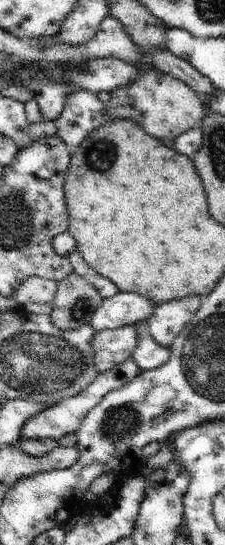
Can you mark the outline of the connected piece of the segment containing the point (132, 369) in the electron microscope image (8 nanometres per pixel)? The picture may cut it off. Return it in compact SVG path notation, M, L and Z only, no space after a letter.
M127 359L125 362L99 373L95 380L85 387L78 395L65 399L56 405L49 406L47 409L43 409L38 413L35 413L32 417L29 417L22 426L20 437L28 439L36 439L37 437L55 439L58 441L70 432L77 432L82 425L82 419L84 419L89 411L103 400L103 397L111 391L120 389L128 382L131 382L137 376L140 368L135 364L134 360Z

